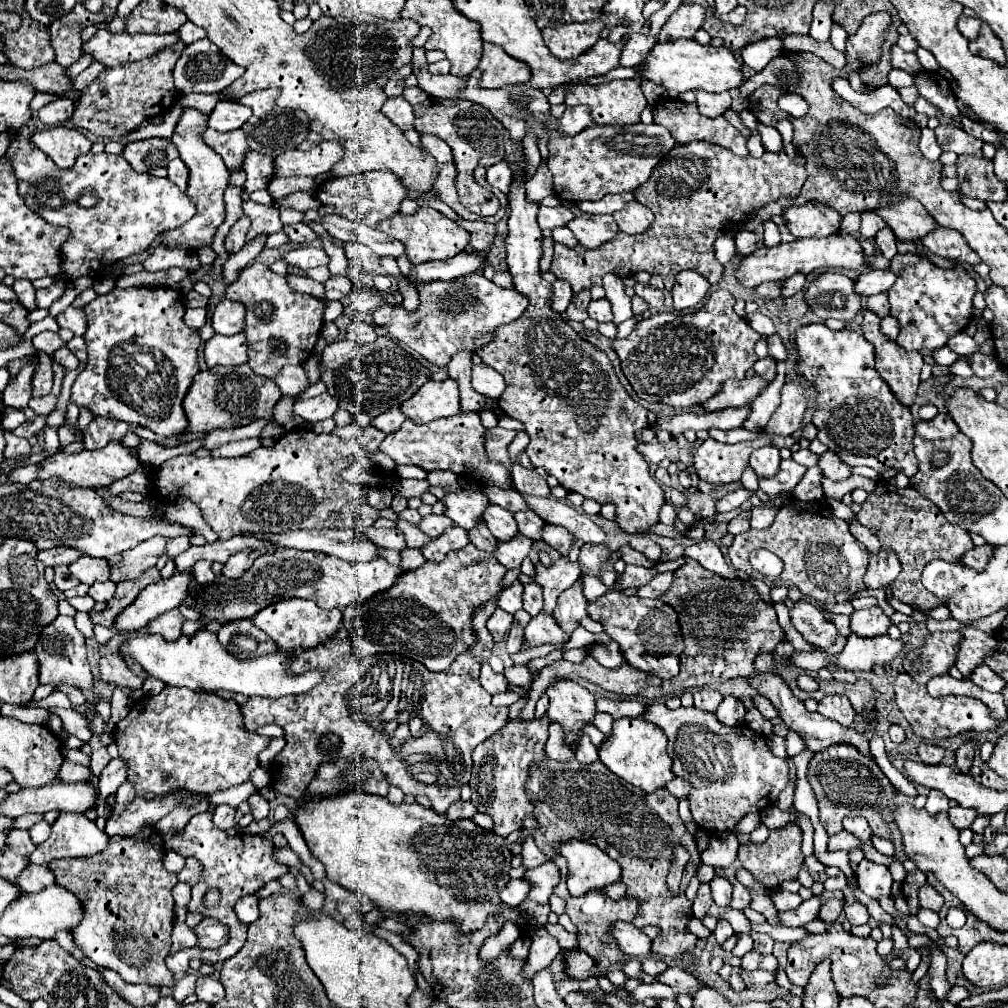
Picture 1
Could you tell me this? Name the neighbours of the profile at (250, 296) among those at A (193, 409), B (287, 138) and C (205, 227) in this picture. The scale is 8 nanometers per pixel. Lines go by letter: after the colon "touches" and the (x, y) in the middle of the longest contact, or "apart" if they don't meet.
A: touches (257, 374)
B: apart
C: apart

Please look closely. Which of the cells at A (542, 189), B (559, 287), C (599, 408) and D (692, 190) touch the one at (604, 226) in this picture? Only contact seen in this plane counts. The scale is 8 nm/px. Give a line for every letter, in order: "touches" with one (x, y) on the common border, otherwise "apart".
A: apart
B: apart
C: apart
D: touches (597, 246)

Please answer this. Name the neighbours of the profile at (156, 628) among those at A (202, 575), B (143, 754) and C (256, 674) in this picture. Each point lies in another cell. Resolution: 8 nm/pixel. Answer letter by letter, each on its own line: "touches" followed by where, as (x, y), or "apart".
A: apart
B: apart
C: touches (163, 637)

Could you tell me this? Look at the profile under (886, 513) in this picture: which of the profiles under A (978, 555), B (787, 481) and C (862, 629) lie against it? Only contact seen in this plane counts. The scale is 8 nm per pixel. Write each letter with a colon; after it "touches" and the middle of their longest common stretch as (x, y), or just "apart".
A: touches (965, 551)
B: apart
C: apart

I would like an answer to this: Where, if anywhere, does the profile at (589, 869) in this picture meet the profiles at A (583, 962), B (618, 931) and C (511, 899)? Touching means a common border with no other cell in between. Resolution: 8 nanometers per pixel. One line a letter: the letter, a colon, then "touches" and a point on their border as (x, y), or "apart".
A: apart
B: apart
C: apart

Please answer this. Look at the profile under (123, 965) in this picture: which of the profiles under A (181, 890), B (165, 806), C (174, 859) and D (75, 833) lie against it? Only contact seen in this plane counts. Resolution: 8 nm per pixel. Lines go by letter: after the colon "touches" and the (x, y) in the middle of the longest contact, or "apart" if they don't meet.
A: touches (171, 893)
B: touches (134, 832)
C: touches (164, 866)
D: touches (81, 857)

